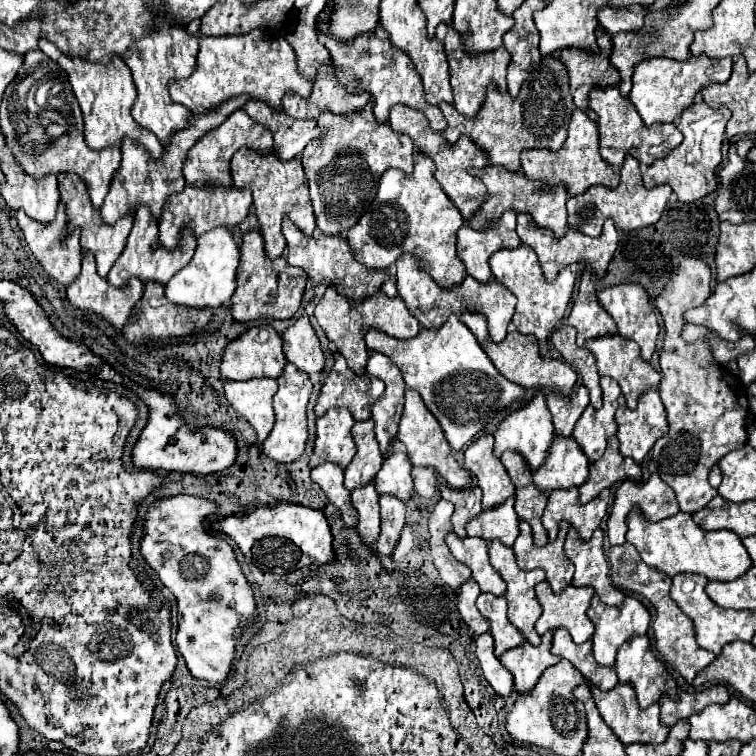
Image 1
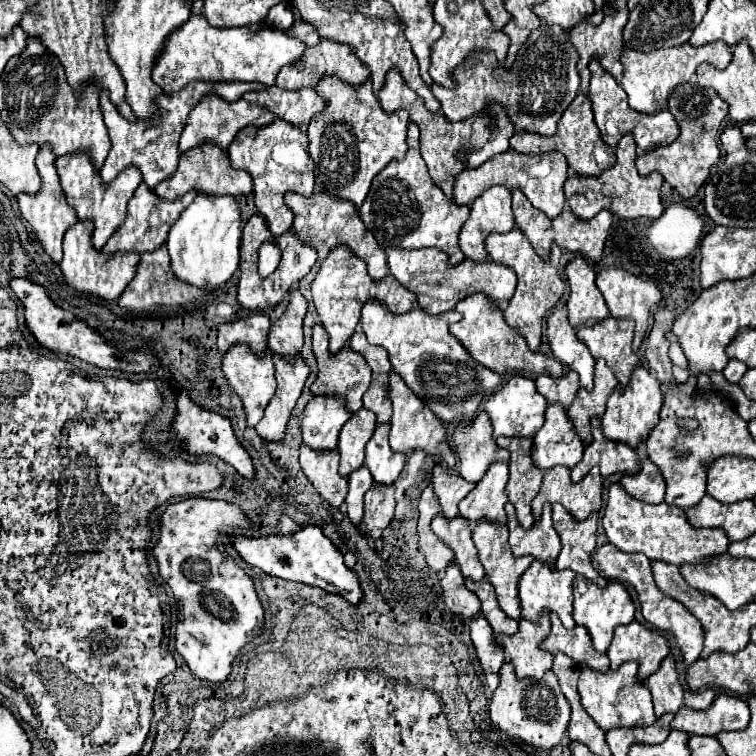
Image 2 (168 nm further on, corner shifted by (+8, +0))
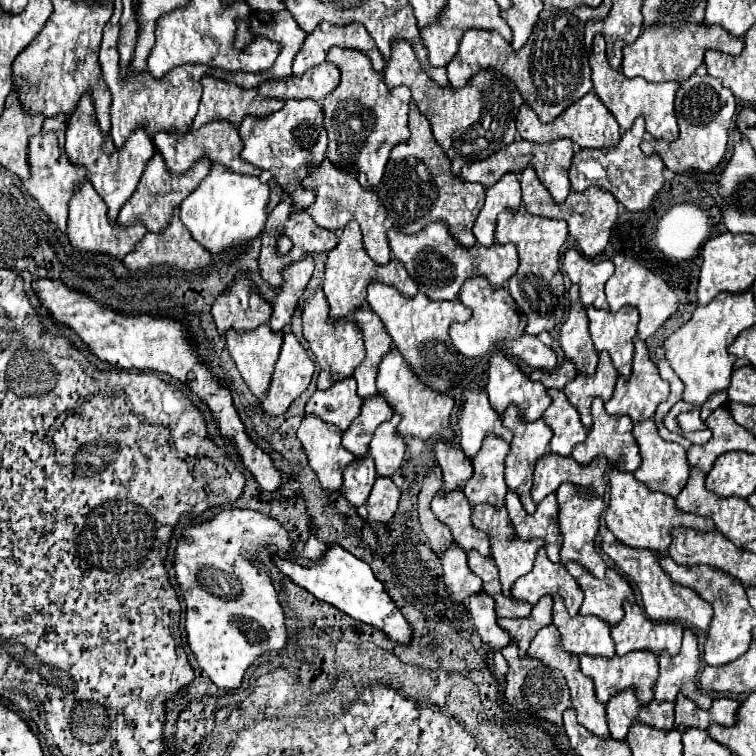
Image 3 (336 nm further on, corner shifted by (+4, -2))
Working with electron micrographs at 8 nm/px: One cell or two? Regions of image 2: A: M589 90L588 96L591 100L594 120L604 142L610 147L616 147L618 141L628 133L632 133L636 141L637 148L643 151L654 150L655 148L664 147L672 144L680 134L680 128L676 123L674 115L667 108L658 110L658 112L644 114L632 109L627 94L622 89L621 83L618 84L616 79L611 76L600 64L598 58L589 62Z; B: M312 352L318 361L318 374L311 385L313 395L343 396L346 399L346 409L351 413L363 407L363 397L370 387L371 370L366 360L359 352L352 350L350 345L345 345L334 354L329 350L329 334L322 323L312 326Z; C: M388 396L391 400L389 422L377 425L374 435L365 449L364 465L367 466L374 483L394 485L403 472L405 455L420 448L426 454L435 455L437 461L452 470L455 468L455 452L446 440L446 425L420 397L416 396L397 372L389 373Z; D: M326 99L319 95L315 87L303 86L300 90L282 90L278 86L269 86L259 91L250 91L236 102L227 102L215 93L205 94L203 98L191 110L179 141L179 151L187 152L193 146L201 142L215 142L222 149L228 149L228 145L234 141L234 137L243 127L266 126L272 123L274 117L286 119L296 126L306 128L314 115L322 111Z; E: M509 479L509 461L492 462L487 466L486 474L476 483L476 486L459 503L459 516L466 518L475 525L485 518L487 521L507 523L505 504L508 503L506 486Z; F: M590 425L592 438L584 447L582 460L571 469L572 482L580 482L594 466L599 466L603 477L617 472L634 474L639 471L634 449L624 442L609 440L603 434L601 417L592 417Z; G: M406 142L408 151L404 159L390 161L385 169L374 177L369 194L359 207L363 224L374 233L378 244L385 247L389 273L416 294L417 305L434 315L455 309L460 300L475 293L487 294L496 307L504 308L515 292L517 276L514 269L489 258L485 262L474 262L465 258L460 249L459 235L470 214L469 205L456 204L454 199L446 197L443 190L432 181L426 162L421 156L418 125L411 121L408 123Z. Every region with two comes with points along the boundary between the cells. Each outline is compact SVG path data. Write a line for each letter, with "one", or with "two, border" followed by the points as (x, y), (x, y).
A: one
B: one
C: two, border (389, 422), (388, 444), (394, 451), (401, 452), (404, 455)
D: two, border (242, 99), (264, 106), (275, 116)
E: one
F: one
G: two, border (385, 247), (435, 246), (445, 253), (447, 261), (452, 265), (465, 258)

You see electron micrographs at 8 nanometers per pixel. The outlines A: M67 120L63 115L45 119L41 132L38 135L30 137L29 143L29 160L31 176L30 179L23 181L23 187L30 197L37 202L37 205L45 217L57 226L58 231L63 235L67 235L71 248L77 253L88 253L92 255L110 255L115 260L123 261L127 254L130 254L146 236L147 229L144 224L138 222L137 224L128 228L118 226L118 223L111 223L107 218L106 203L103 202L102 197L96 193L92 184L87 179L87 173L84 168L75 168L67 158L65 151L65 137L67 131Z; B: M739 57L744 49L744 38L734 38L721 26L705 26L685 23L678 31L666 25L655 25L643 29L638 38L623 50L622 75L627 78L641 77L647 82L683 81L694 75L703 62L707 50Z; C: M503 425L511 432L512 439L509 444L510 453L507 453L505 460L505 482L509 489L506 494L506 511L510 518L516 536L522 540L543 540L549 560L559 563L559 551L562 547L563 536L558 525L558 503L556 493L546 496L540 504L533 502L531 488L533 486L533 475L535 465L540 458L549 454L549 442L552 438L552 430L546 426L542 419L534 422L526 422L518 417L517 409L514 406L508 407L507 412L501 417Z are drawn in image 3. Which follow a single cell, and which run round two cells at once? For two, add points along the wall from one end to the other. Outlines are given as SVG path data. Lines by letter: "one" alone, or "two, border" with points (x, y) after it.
A: two, border (86, 179), (70, 196), (66, 220), (67, 234)
B: one
C: two, border (509, 490), (511, 489), (518, 496), (527, 512), (532, 514), (537, 505)

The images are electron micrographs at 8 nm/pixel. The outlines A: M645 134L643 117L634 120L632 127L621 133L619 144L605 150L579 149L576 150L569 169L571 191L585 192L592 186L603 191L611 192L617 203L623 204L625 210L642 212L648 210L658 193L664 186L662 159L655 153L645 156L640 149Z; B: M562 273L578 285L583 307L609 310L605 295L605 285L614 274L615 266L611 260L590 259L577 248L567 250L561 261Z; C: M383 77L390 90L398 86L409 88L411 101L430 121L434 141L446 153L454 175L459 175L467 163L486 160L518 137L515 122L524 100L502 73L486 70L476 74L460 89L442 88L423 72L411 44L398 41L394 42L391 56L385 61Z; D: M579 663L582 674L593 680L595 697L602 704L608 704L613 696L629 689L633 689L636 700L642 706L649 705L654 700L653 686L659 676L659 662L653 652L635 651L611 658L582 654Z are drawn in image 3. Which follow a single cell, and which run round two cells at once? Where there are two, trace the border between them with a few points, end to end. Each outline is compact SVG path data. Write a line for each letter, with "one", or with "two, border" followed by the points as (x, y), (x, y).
A: one
B: one
C: one
D: one

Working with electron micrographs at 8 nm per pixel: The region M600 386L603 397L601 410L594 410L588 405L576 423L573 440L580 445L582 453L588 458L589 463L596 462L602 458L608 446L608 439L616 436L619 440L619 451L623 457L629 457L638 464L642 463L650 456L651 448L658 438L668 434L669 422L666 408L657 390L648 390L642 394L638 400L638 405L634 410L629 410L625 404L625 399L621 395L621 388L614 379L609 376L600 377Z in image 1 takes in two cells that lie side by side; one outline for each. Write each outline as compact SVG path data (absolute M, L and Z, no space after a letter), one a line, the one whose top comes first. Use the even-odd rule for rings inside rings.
M601 376L600 386L603 397L601 410L588 405L572 433L573 440L580 445L589 463L602 458L608 439L617 433L615 417L622 397L620 385L609 376Z
M648 390L642 394L634 410L628 409L628 405L625 404L625 399L622 396L619 399L619 407L615 419L617 424L615 436L619 440L620 453L622 453L623 457L634 459L638 464L650 456L654 443L658 441L658 438L668 434L669 431L666 408L657 390Z

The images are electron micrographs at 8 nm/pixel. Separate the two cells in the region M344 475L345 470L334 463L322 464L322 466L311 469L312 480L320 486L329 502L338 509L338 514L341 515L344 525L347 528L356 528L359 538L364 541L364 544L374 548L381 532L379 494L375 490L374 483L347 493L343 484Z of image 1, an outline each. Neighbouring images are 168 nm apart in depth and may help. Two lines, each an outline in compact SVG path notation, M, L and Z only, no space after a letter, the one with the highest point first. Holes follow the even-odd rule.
M334 463L322 464L311 469L311 477L326 498L331 502L347 528L356 528L358 524L358 513L351 502L351 493L344 488L345 470Z
M374 483L352 491L351 502L358 513L356 530L359 538L364 544L374 548L381 532L379 494Z

